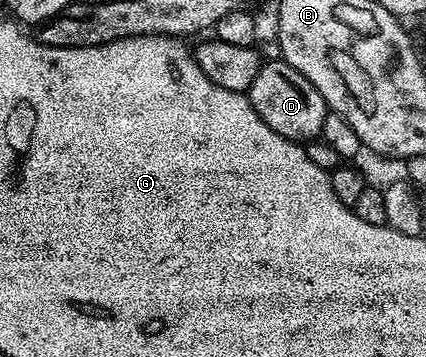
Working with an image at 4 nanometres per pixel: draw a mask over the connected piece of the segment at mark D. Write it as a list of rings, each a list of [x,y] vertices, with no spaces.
[[[267,60],[252,79],[252,87],[248,90],[248,96],[256,115],[272,127],[280,135],[284,135],[290,141],[305,143],[311,139],[317,138],[324,127],[324,119],[328,112],[328,106],[325,99],[296,71],[296,67],[289,65],[284,60]]]

